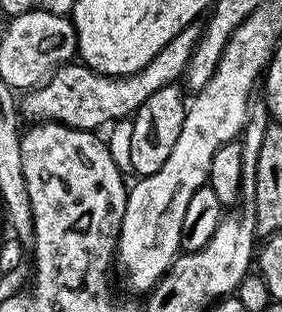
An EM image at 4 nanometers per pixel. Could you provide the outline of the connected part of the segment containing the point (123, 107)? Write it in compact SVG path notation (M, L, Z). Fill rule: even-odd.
M201 20L184 27L152 58L144 68L126 77L109 77L81 63L62 65L54 70L41 85L29 90L26 98L21 98L20 113L27 122L58 121L73 129L101 130L101 125L133 118L140 103L146 102L151 95L156 95L160 87L175 84L190 66L192 51L202 40L204 25ZM178 77L178 78L177 78Z

